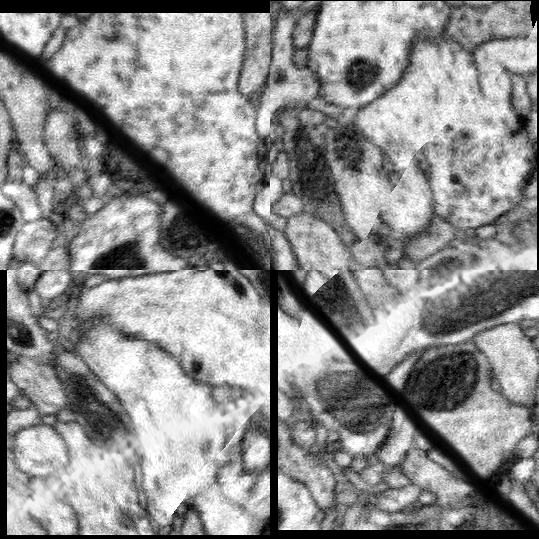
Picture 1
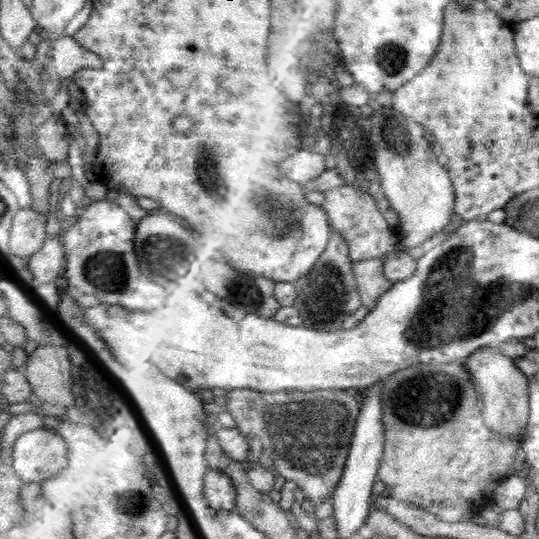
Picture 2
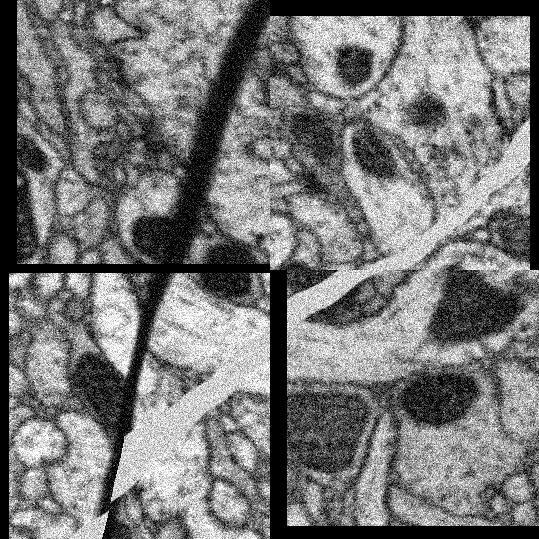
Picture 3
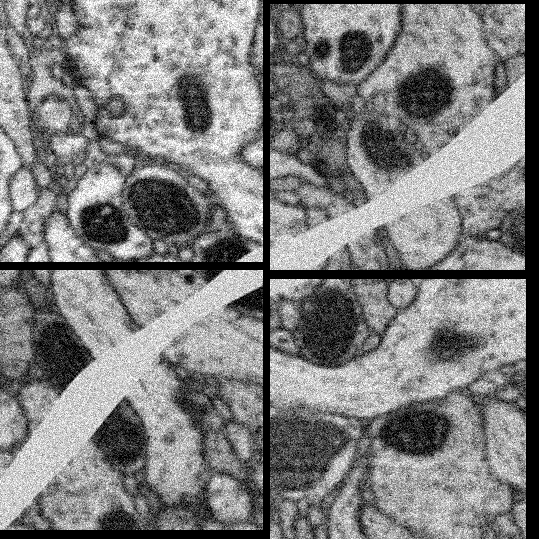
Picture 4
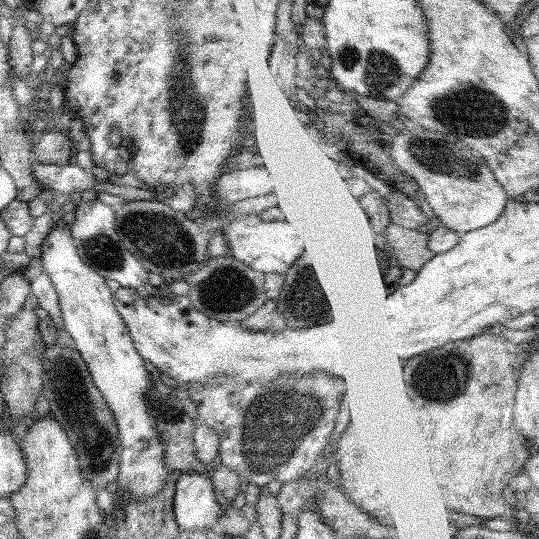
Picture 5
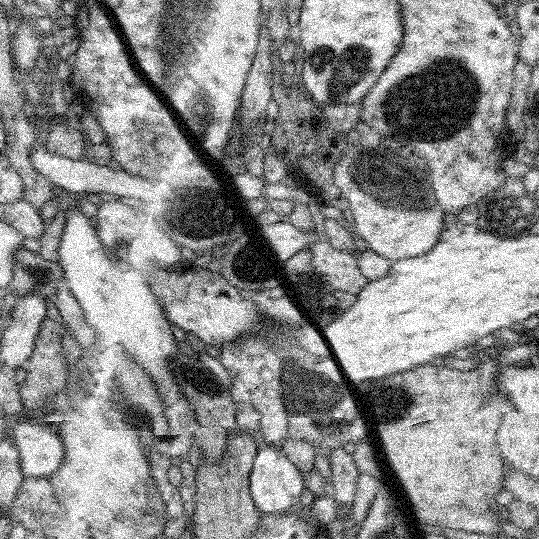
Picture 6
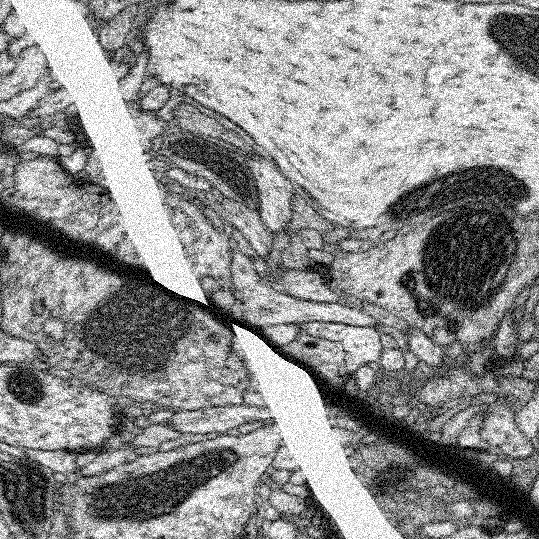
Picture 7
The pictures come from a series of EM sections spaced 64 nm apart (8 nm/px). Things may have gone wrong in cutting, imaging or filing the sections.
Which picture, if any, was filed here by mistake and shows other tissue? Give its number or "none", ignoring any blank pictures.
7

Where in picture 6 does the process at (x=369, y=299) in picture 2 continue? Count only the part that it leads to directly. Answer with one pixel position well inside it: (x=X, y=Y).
(x=340, y=268)

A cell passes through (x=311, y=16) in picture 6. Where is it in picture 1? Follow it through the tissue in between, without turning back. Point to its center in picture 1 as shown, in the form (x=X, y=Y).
(x=363, y=39)

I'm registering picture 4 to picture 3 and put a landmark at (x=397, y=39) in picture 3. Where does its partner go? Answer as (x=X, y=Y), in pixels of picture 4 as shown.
(x=400, y=22)

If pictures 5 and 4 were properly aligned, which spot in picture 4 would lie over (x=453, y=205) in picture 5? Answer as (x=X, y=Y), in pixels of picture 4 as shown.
(x=410, y=237)

